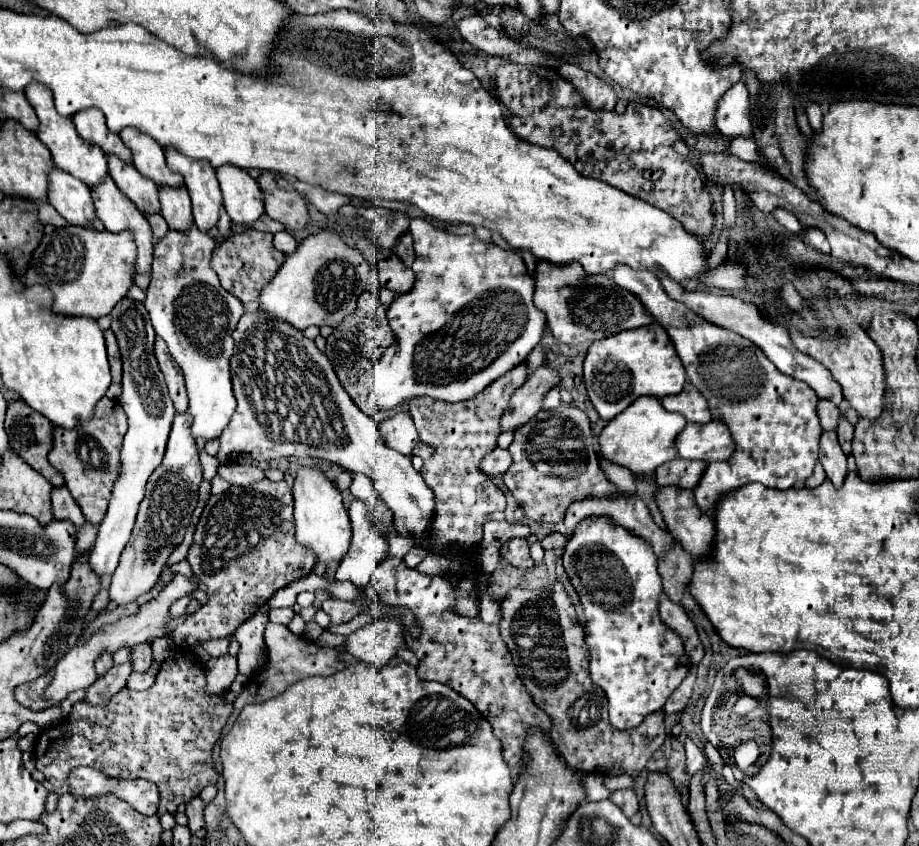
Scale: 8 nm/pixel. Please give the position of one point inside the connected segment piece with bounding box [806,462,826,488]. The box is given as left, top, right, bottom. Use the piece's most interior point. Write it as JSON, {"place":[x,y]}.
{"place":[819,476]}

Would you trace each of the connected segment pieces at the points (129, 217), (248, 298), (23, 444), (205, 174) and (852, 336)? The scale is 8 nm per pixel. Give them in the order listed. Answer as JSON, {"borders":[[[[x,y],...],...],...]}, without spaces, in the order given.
{"borders":[[[[112,178],[104,180],[96,190],[92,190],[96,216],[102,220],[108,232],[130,230],[134,234],[134,242],[138,248],[138,256],[134,262],[136,274],[150,274],[150,266],[154,260],[154,236],[148,220],[120,194]]],[[[250,228],[240,234],[234,234],[226,242],[222,242],[218,248],[214,248],[210,264],[214,272],[218,274],[222,288],[234,294],[240,302],[248,304],[258,300],[260,290],[274,278],[282,262],[284,262],[284,254],[272,246],[272,234]]],[[[24,400],[12,402],[8,406],[6,412],[6,430],[8,430],[8,440],[10,440],[10,448],[26,462],[30,464],[36,472],[40,472],[54,488],[64,486],[64,478],[62,474],[48,462],[48,452],[52,450],[52,432],[54,426],[48,422],[48,418],[44,418],[42,414],[34,412],[30,406],[26,406]]],[[[168,150],[166,164],[172,172],[182,174],[186,188],[192,198],[192,214],[194,224],[200,232],[210,232],[218,226],[220,208],[222,208],[222,192],[216,180],[216,168],[208,162],[200,162],[188,158],[184,154],[172,154]]],[[[832,296],[828,302],[828,308],[834,314],[834,318],[838,318],[842,322],[842,328],[846,334],[844,344],[830,344],[828,340],[820,340],[820,338],[804,338],[796,330],[790,332],[792,342],[802,354],[808,354],[810,358],[824,364],[832,372],[834,380],[842,386],[844,400],[856,410],[856,414],[860,418],[868,418],[868,420],[876,422],[876,418],[880,418],[880,412],[884,410],[884,388],[886,388],[886,374],[884,374],[884,366],[880,360],[882,358],[880,348],[860,326],[856,326],[852,322],[846,306],[838,298]]]]}

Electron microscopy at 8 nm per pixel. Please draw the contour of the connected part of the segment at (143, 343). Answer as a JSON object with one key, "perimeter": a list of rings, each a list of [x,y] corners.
{"perimeter":[[[124,296],[112,310],[112,326],[110,330],[114,332],[120,354],[122,354],[122,366],[124,366],[124,378],[122,378],[122,396],[120,396],[120,406],[124,408],[128,416],[128,432],[124,436],[124,448],[122,448],[122,470],[120,478],[116,480],[112,488],[112,498],[108,504],[106,518],[98,526],[98,536],[96,544],[90,552],[90,568],[98,574],[102,580],[102,588],[110,586],[110,578],[118,566],[120,554],[124,546],[128,544],[138,504],[144,498],[144,488],[146,480],[152,474],[152,470],[162,462],[164,456],[164,446],[168,440],[168,430],[172,426],[174,418],[174,406],[168,396],[166,380],[164,374],[158,368],[158,362],[154,358],[154,328],[150,324],[148,310],[144,308],[142,302],[136,302],[128,296]]]}

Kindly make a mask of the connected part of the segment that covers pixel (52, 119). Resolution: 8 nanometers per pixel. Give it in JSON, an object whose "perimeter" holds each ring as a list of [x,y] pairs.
{"perimeter":[[[28,86],[28,90],[24,90],[28,102],[32,104],[32,108],[36,110],[36,116],[40,120],[38,132],[36,136],[40,138],[40,142],[44,142],[44,146],[50,150],[56,168],[72,174],[74,178],[82,180],[86,186],[94,188],[98,186],[106,176],[108,176],[108,162],[106,162],[106,154],[92,144],[86,144],[78,134],[76,128],[72,126],[72,120],[68,118],[60,118],[60,114],[56,114],[56,108],[52,106],[52,94],[48,94],[48,90],[44,90],[44,86]]]}

